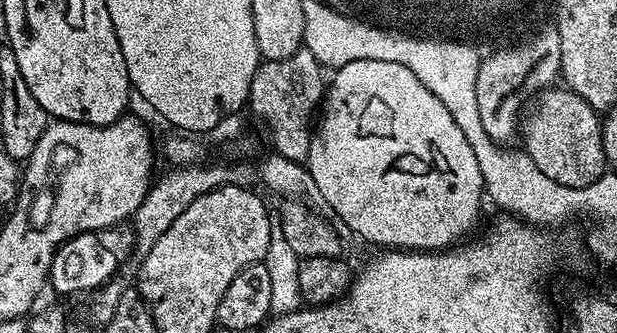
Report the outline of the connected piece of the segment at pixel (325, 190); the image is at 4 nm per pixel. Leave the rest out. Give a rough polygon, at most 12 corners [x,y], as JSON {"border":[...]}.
{"border":[[396,61],[329,80],[305,166],[378,249],[478,223],[476,153]]}

